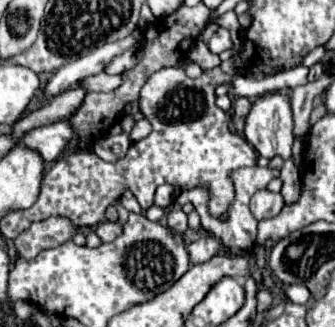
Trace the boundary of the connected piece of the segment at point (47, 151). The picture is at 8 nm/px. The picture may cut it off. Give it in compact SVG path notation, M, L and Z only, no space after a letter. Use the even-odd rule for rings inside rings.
M70 118L54 122L50 126L42 126L42 128L34 128L30 132L26 132L20 140L24 146L34 148L42 154L44 162L54 162L56 158L60 158L60 154L64 152L64 148L68 146L68 142L74 136L74 128Z

